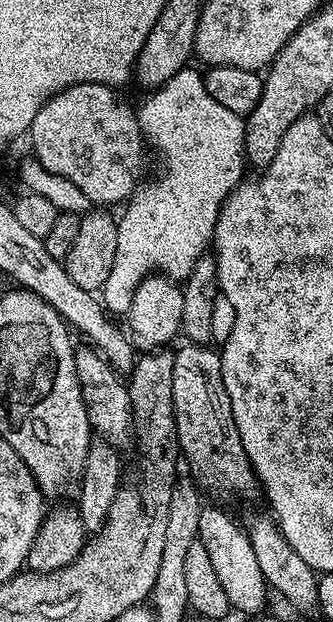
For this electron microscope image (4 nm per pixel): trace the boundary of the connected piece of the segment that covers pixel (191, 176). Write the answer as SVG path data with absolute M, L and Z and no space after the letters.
M189 72L176 73L162 85L156 86L150 92L153 94L142 103L141 109L139 107L141 133L150 146L153 144L157 148L165 170L154 185L146 189L138 188L124 206L125 214L117 217L115 263L111 267L111 275L107 275L107 283L99 290L100 300L113 315L128 314L131 299L144 277L158 273L181 283L191 275L197 260L206 256L210 248L223 203L246 176L246 118L235 115L235 111L227 111L223 103L215 103L215 99L207 95L202 74Z

